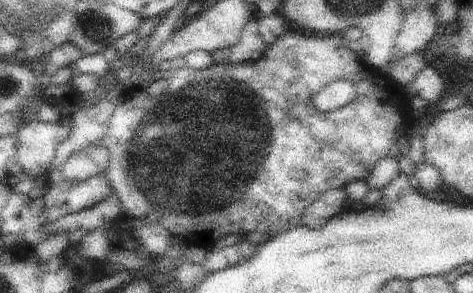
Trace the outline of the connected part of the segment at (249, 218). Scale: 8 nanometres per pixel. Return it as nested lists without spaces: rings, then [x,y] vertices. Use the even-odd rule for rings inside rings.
[[[286,28],[286,32],[280,34],[256,62],[248,62],[248,64],[240,64],[240,66],[236,66],[236,64],[212,64],[206,70],[192,70],[190,66],[180,66],[180,68],[168,70],[168,72],[160,70],[160,76],[166,78],[166,82],[168,82],[168,88],[164,94],[152,98],[148,94],[148,90],[142,88],[140,84],[136,88],[132,88],[130,92],[126,92],[110,116],[106,136],[100,140],[100,146],[104,146],[106,152],[110,154],[110,166],[106,168],[106,178],[110,182],[112,194],[118,196],[118,200],[124,208],[124,216],[144,218],[144,216],[148,216],[148,212],[154,212],[154,214],[158,214],[158,222],[168,232],[172,232],[180,242],[190,244],[190,246],[198,246],[204,250],[210,248],[214,240],[224,238],[226,234],[234,234],[234,232],[244,234],[244,236],[246,234],[248,236],[250,234],[278,236],[278,234],[284,234],[296,226],[302,226],[304,224],[302,214],[324,192],[344,188],[350,182],[366,180],[370,176],[370,172],[374,170],[374,166],[378,164],[378,160],[382,160],[382,158],[406,156],[406,146],[400,144],[400,128],[404,126],[406,116],[402,116],[400,108],[390,102],[390,90],[384,88],[388,84],[388,80],[378,74],[380,70],[364,64],[366,62],[364,56],[348,50],[342,40],[344,40],[342,34],[322,36],[322,34],[308,34],[308,32],[302,32],[298,28],[296,30]],[[338,80],[352,80],[358,88],[356,98],[340,110],[318,112],[316,104],[314,104],[314,96],[322,88],[326,88],[328,84],[338,82]]]

